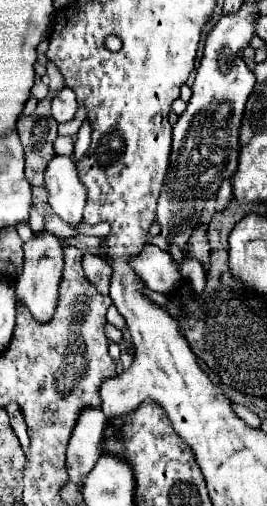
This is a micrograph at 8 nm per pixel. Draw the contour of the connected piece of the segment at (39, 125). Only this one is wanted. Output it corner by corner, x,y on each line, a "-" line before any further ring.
47,63
47,75
51,79
49,95
39,101
31,117
19,117
17,121
17,131
25,151
25,177
35,187
43,185
43,171
55,155
53,141
57,137
57,123
51,117
51,101
55,93
65,87
63,77
53,63

